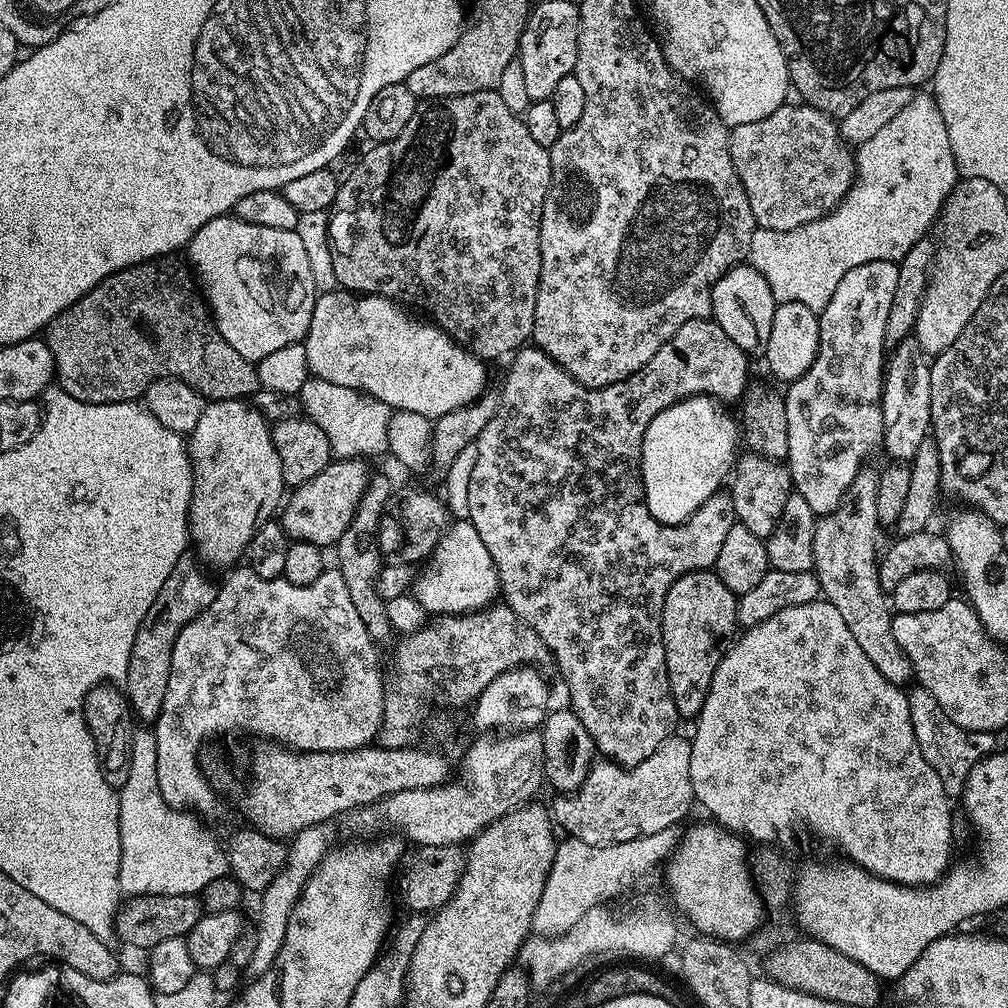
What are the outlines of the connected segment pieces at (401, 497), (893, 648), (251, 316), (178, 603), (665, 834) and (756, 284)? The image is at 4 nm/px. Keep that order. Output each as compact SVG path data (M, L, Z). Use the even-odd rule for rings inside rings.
M404 488L395 493L384 508L376 541L380 543L380 555L390 564L419 565L427 561L444 531L450 526L448 505L439 495L423 492L420 488Z
M862 470L854 478L850 490L838 507L819 517L814 530L814 571L823 599L829 600L842 614L850 634L864 651L866 658L874 662L874 670L882 674L891 684L904 686L913 679L912 663L907 654L898 646L892 625L893 609L889 597L880 587L880 566L878 548L876 552L876 531L881 531L878 522L876 495L878 475L875 471Z
M235 214L219 216L206 222L206 226L194 234L186 249L186 260L216 321L216 329L238 354L242 354L242 358L259 362L266 354L274 354L274 350L282 350L282 346L301 343L308 335L312 315L318 307L318 276L310 266L309 255L296 231L254 226L242 222Z
M185 554L178 558L174 570L170 570L170 578L166 578L162 590L158 590L158 598L154 598L154 606L146 610L146 618L142 618L142 626L138 626L138 638L134 638L134 650L130 652L126 681L126 695L137 721L155 722L158 718L166 698L166 686L170 683L174 642L187 624L214 602L218 584L204 571L205 565L195 555Z
M676 825L660 830L658 834L604 847L591 846L569 835L563 837L556 845L554 862L534 912L532 932L541 936L559 936L564 933L590 909L609 903L608 900L632 887L663 861L665 863L679 847L683 833L683 829Z
M747 262L735 264L712 288L712 316L722 330L726 330L734 346L738 346L749 357L763 357L766 342L770 342L770 325L774 322L777 303L770 290L770 282L758 274Z

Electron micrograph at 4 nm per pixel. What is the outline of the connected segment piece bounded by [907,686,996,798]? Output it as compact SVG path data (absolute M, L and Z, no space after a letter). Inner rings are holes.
M914 686L907 693L910 706L911 725L918 739L919 749L922 750L923 760L930 763L943 784L943 790L950 798L961 797L965 783L968 781L970 770L988 755L995 751L995 735L991 732L968 731L957 723L946 718L942 706L935 701L934 696L925 688Z

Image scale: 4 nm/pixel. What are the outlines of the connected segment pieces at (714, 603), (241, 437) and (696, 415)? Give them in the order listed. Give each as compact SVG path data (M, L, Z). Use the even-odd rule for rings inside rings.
M712 570L688 572L678 578L666 594L660 619L662 642L666 650L670 694L681 721L692 722L700 715L706 694L714 682L714 670L718 670L726 645L737 635L737 603L737 596L726 590L726 582L722 582Z
M247 399L214 400L205 403L202 418L198 420L198 426L194 426L186 443L188 457L192 460L192 501L188 526L194 548L197 548L195 551L205 565L231 569L237 563L235 560L245 555L255 532L277 515L286 492L282 462L278 458L278 450L274 450L269 421Z
M692 396L654 414L654 422L646 426L640 455L640 477L644 483L644 503L650 514L663 524L685 524L712 496L725 487L738 459L736 447L742 444L742 428L727 412L723 403L711 396Z

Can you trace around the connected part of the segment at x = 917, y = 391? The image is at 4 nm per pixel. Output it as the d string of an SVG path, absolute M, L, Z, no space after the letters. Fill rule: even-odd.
M915 338L898 342L887 353L886 367L884 369L884 398L880 401L884 415L884 443L883 451L888 451L893 461L911 462L914 454L918 454L918 446L926 439L926 433L932 426L930 414L930 364L926 353L920 348L920 343Z

